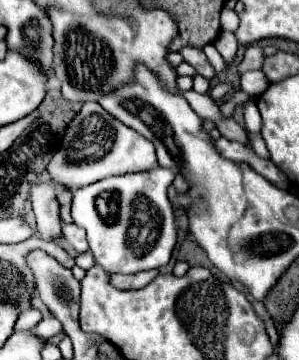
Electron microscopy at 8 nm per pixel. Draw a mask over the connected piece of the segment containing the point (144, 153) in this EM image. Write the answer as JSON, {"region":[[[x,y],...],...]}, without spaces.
{"region":[[[88,101],[82,103],[80,113],[76,113],[76,117],[68,123],[68,129],[64,131],[64,137],[60,141],[60,149],[52,155],[46,171],[50,173],[56,189],[62,187],[66,191],[74,191],[106,177],[150,171],[154,167],[154,145],[146,137],[140,137],[140,133],[136,133],[134,129],[116,121],[98,103]]]}

